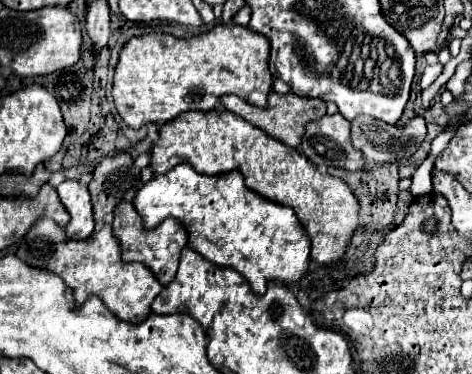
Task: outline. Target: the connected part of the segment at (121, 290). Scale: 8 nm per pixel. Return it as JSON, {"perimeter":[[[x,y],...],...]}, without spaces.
{"perimeter":[[[39,219],[31,231],[23,237],[17,257],[31,267],[47,269],[59,275],[73,291],[75,303],[81,305],[89,295],[97,295],[109,311],[129,323],[139,323],[151,313],[151,301],[161,293],[163,285],[155,279],[151,269],[141,263],[123,263],[119,241],[111,233],[111,225],[95,231],[85,241],[71,241],[65,237],[65,229],[53,219]]]}

